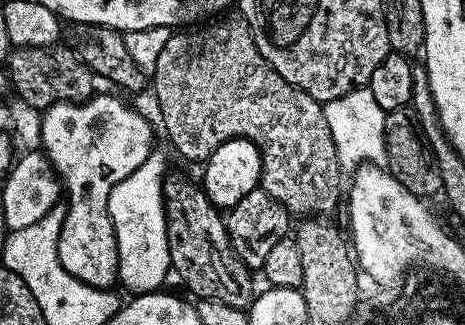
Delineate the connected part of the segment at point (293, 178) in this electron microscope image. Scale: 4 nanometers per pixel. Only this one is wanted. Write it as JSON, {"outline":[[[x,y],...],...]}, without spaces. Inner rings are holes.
{"outline":[[[223,18],[212,19],[215,21],[212,24],[205,25],[204,28],[191,26],[186,30],[172,31],[165,50],[161,50],[160,56],[157,57],[157,66],[153,73],[153,92],[155,88],[155,100],[159,103],[160,114],[163,115],[163,128],[167,131],[167,136],[171,139],[172,146],[187,160],[205,162],[213,154],[213,150],[217,150],[217,146],[221,146],[233,138],[251,140],[259,147],[259,153],[263,155],[261,187],[270,196],[277,198],[277,202],[281,202],[281,206],[285,206],[292,217],[306,218],[320,214],[331,214],[327,212],[333,211],[338,204],[339,207],[341,204],[341,192],[339,196],[339,175],[341,175],[341,169],[339,167],[339,159],[337,158],[337,150],[333,146],[333,134],[329,134],[329,122],[325,122],[323,104],[314,100],[309,94],[305,94],[297,86],[285,82],[285,78],[281,78],[281,74],[277,74],[277,70],[273,70],[273,66],[269,66],[269,62],[263,57],[261,50],[257,50],[257,42],[253,42],[253,34],[244,20],[241,18],[235,18],[235,20],[219,19]]]}

